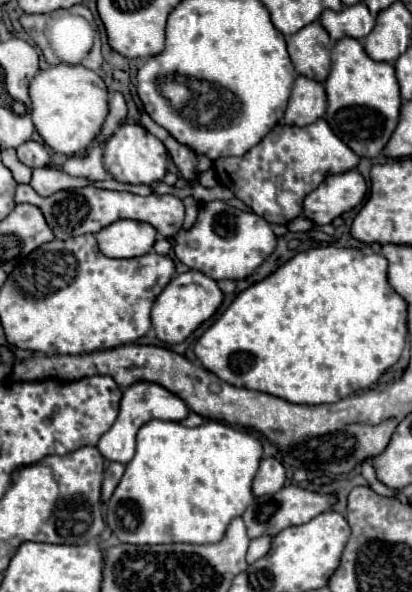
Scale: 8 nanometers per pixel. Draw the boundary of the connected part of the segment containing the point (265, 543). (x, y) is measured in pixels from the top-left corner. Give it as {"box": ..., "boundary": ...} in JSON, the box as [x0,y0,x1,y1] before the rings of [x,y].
{"box":[247,536,273,564],"boundary":[[[259,536],[259,538],[251,540],[249,550],[247,550],[247,562],[253,564],[253,562],[259,560],[261,556],[265,556],[265,554],[269,552],[269,548],[271,548],[271,540],[273,540],[271,536]]]}

